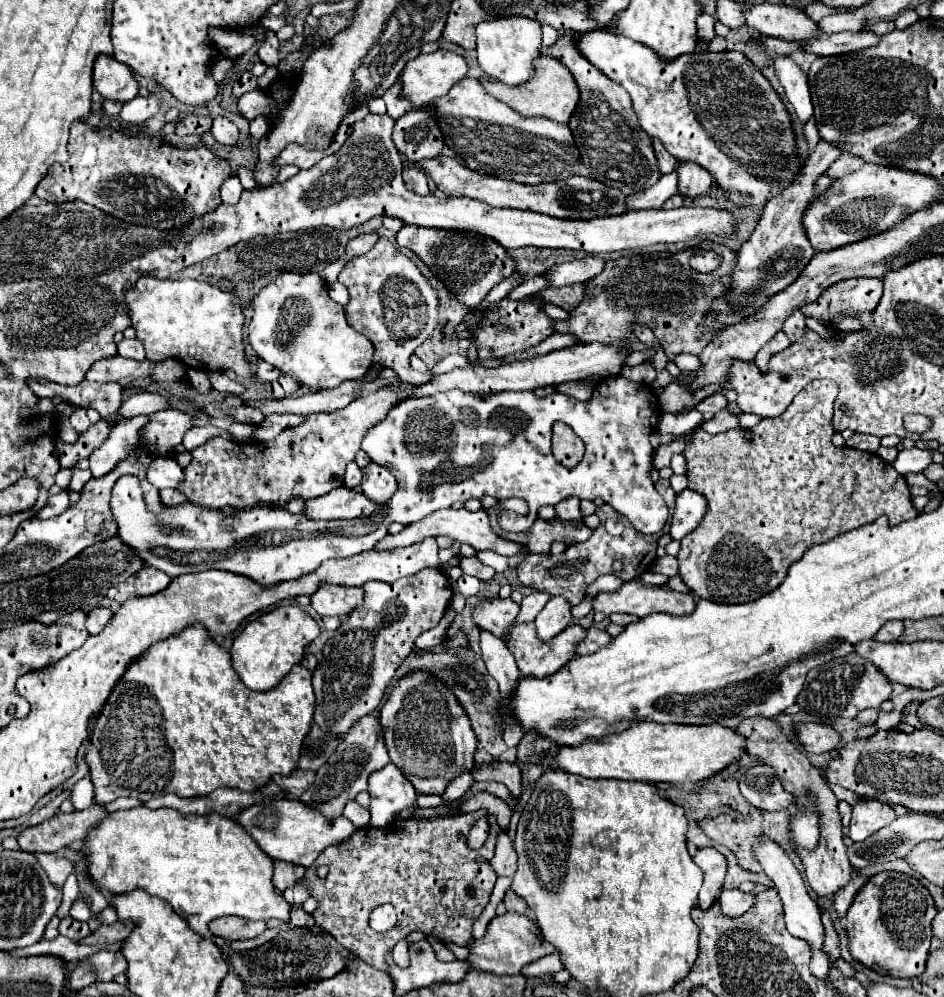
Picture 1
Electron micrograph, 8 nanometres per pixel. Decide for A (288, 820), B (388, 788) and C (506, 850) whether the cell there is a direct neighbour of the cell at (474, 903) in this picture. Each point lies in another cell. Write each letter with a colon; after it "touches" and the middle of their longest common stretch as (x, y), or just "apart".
A: touches (331, 845)
B: touches (382, 826)
C: touches (493, 855)

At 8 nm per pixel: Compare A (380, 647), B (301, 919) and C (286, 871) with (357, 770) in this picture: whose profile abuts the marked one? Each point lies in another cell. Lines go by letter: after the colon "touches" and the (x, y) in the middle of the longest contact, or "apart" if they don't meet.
A: touches (357, 723)
B: apart
C: apart

